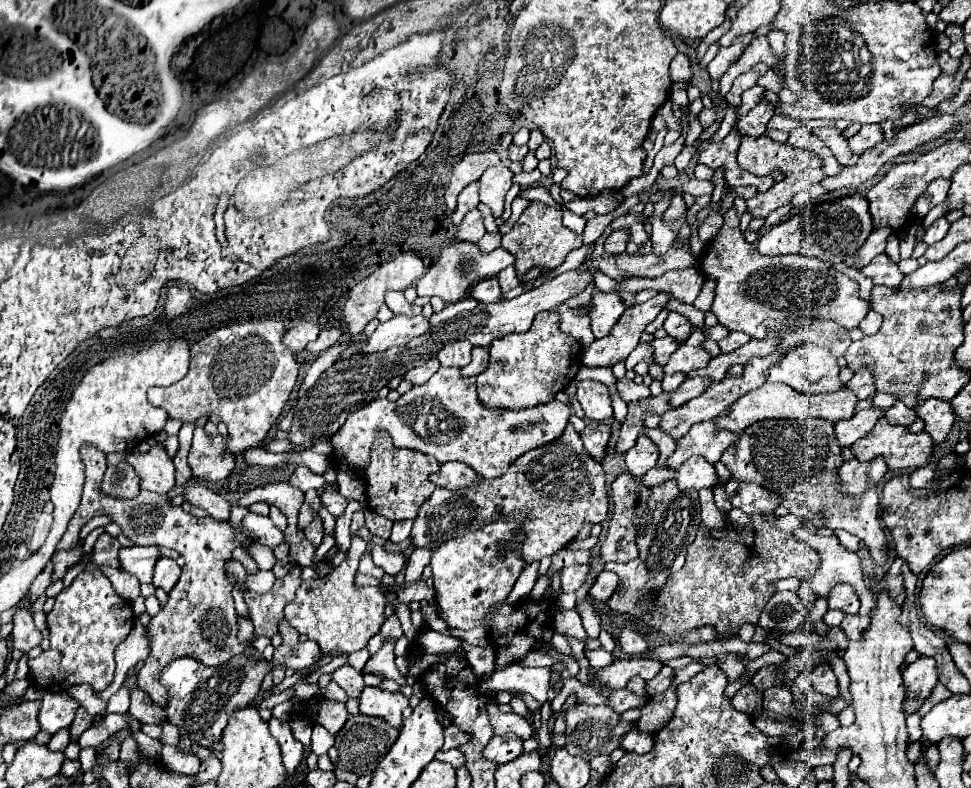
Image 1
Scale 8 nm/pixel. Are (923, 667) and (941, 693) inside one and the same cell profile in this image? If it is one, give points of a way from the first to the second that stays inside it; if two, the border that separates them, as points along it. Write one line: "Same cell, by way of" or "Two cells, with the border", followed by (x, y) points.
Two cells, with the border (919, 711), (924, 700), (930, 695), (930, 692), (933, 691), (939, 681)

